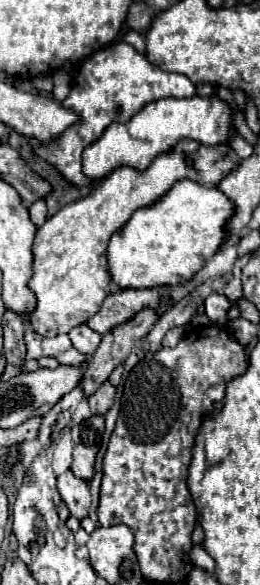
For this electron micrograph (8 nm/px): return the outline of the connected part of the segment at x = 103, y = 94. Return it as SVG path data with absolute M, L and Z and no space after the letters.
M123 41L107 45L83 61L83 67L75 73L71 81L69 95L61 101L65 109L73 109L83 121L79 121L77 125L69 125L69 129L65 129L65 133L61 133L57 141L51 141L45 147L34 148L33 153L47 159L73 185L87 189L97 187L99 181L91 181L89 177L83 175L81 169L81 153L87 145L95 143L111 123L129 121L151 101L165 97L183 99L193 95L197 95L197 87L193 81L189 81L189 77L181 73L167 73L151 65L145 59L145 55L137 53L131 45Z

